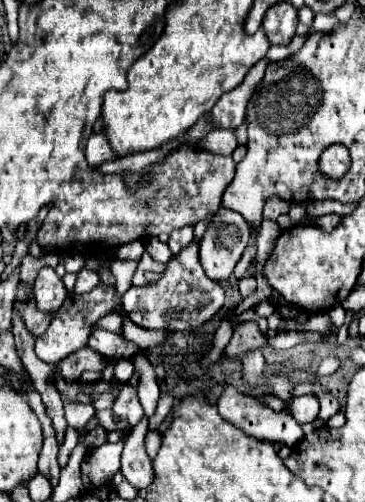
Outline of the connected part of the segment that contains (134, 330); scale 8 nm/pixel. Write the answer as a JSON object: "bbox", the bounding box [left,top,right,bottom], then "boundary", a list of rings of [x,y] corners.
{"bbox":[121,310,167,350],"boundary":[[[123,310],[121,315],[124,319],[123,334],[125,334],[125,338],[135,342],[141,350],[161,345],[163,338],[167,336],[163,330],[145,330],[145,328],[133,326],[133,322],[129,322],[129,317]]]}

